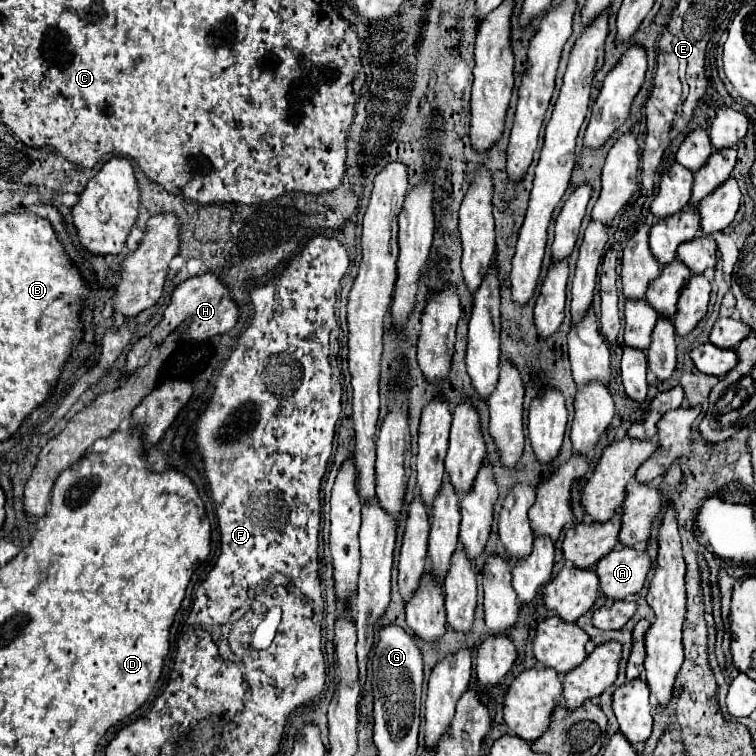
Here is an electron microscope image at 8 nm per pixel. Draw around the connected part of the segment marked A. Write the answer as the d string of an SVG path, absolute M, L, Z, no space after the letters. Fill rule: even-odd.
M616 547L606 557L602 557L594 571L600 579L600 593L606 599L626 599L636 595L648 575L650 557L644 549Z

